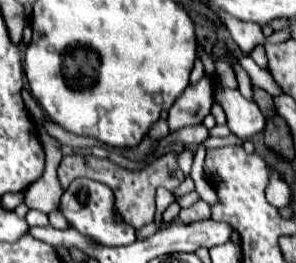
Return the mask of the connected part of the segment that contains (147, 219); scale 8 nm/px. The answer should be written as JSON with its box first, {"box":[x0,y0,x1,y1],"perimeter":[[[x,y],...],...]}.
{"box":[58,153,184,229],"perimeter":[[[166,153],[160,159],[156,159],[152,165],[140,169],[140,171],[132,171],[132,169],[124,169],[116,163],[112,163],[110,159],[98,159],[94,155],[66,155],[58,167],[58,181],[62,185],[62,189],[68,189],[68,185],[76,179],[76,177],[88,177],[88,179],[96,179],[104,185],[108,185],[114,191],[116,197],[116,209],[120,213],[120,217],[130,223],[134,229],[142,229],[144,225],[154,221],[154,213],[156,213],[156,189],[158,187],[166,187],[168,191],[174,191],[182,181],[184,181],[184,173],[176,161],[176,153]]]}

